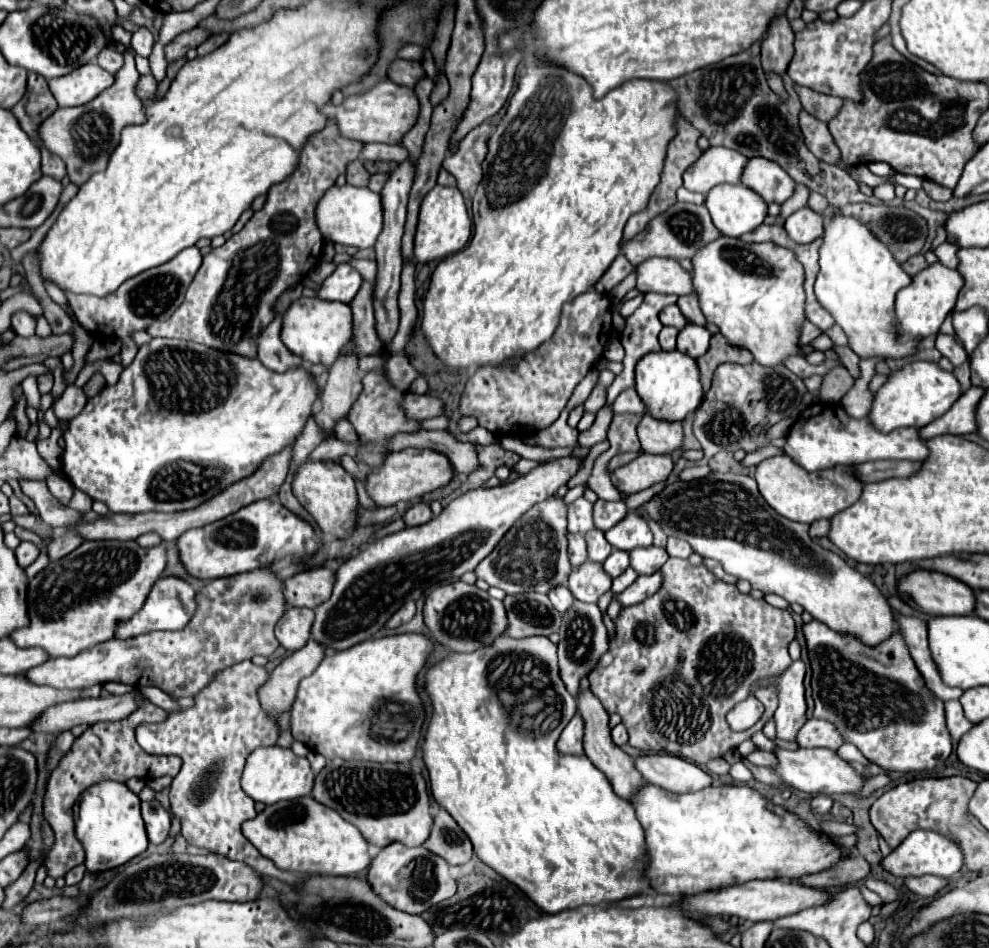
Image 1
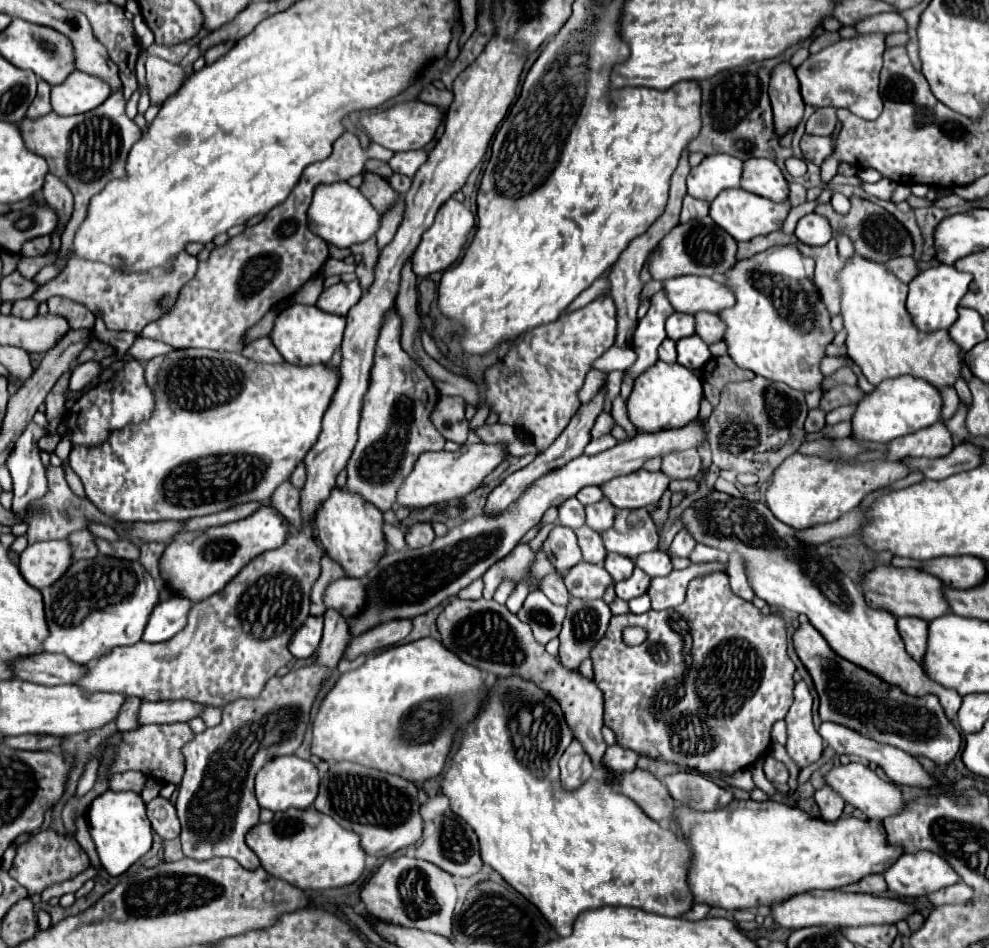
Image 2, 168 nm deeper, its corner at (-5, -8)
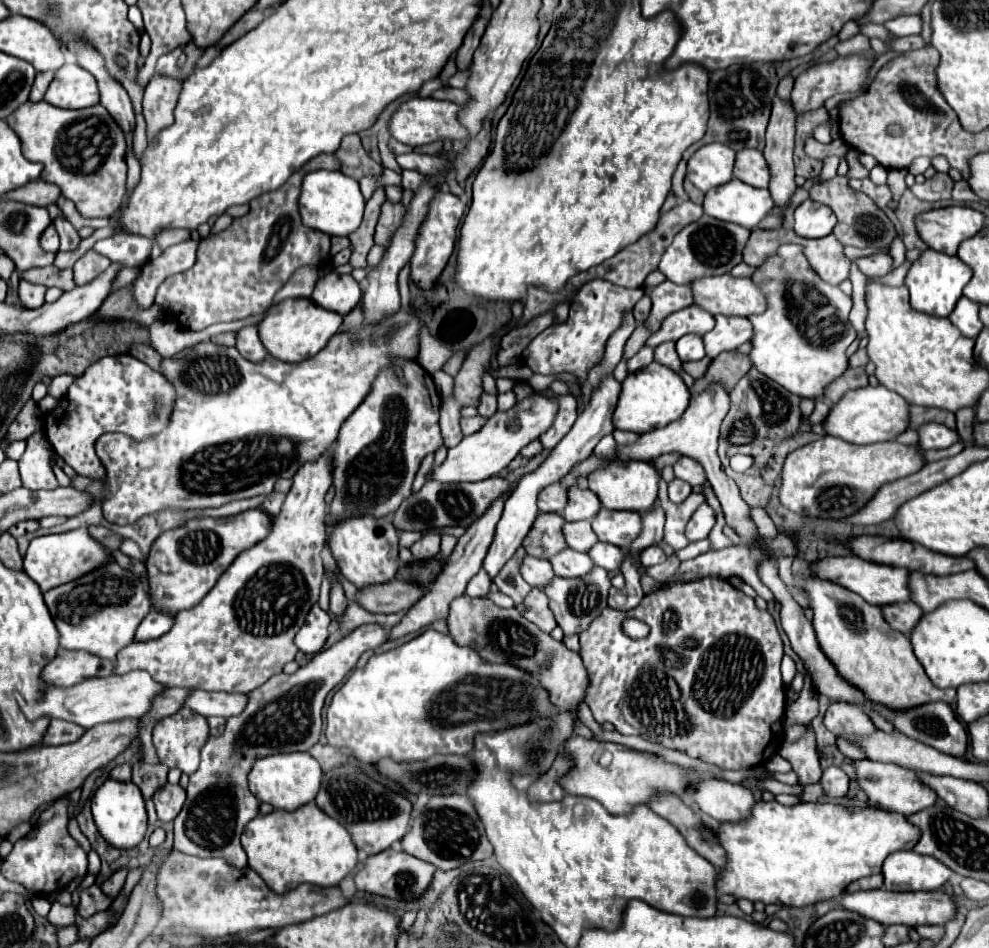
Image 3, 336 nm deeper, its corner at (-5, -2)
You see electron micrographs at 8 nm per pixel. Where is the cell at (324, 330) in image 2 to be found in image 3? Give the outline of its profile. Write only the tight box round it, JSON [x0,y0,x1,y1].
[257,298,343,362]

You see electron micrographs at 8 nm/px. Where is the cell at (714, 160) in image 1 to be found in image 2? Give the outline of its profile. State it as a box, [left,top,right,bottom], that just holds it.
[687,154,743,200]

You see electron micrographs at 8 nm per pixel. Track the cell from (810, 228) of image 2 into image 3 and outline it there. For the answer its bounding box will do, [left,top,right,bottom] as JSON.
[795,200,837,238]

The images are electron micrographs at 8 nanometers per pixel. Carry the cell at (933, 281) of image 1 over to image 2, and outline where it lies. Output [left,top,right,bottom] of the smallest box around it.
[907,264,973,334]

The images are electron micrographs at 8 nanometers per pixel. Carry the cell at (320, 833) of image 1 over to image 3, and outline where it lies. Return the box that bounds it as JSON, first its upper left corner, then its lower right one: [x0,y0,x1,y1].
[241,804,357,894]

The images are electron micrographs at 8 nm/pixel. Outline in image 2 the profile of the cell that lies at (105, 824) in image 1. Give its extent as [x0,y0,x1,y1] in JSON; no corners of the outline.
[87,790,153,876]

